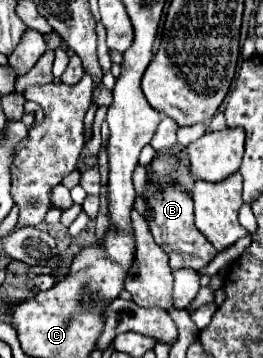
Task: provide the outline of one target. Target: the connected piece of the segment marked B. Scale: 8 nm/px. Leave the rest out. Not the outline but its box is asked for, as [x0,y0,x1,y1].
[134,162,216,268]

